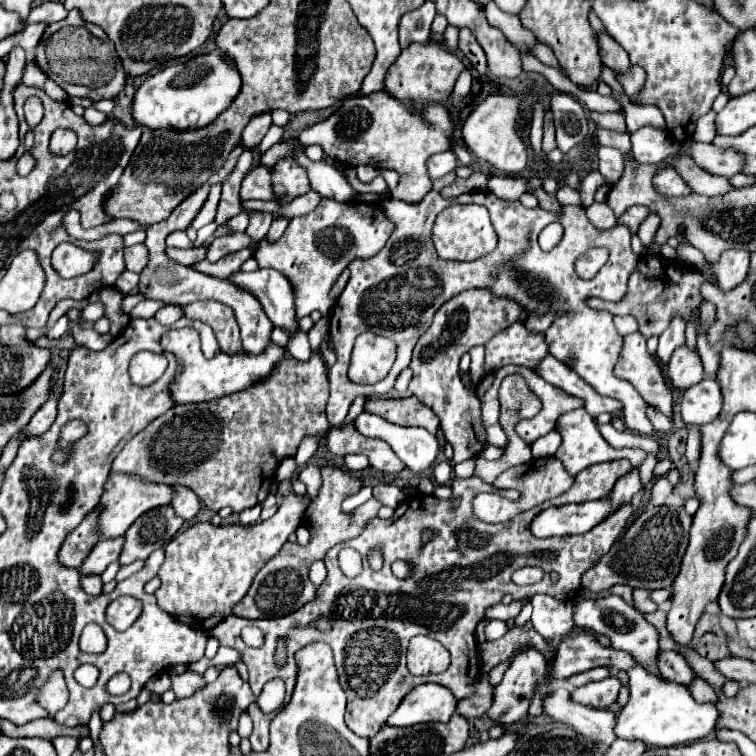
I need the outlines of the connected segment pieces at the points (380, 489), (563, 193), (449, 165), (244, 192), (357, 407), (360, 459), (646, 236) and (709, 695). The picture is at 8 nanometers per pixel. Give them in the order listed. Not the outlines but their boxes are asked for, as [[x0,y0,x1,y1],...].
[[373,484,407,508],[557,184,583,206],[429,150,457,180],[241,164,279,202],[334,396,367,428],[343,454,369,472],[637,212,659,246],[691,676,717,702]]

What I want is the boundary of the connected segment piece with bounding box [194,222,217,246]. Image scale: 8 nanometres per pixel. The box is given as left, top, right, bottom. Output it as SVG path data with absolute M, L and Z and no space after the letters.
M211 222L199 229L197 231L197 239L194 242L194 245L196 245L196 243L199 243L200 246L203 246L205 242L210 241L216 229L217 225L215 222Z

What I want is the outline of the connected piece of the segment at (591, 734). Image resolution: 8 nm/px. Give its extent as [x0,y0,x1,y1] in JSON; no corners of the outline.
[545,686,617,748]

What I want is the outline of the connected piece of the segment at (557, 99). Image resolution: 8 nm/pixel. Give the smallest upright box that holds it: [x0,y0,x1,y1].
[551,94,589,152]

